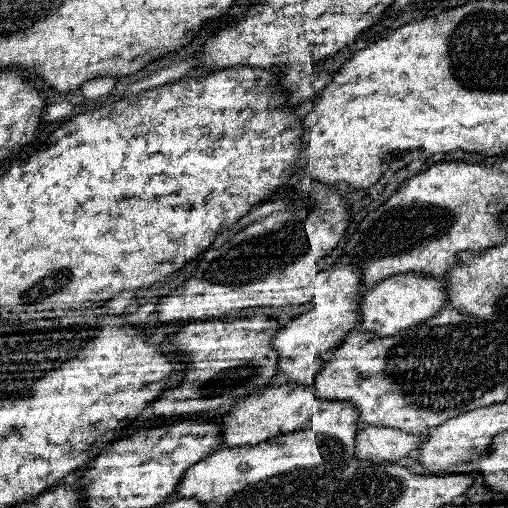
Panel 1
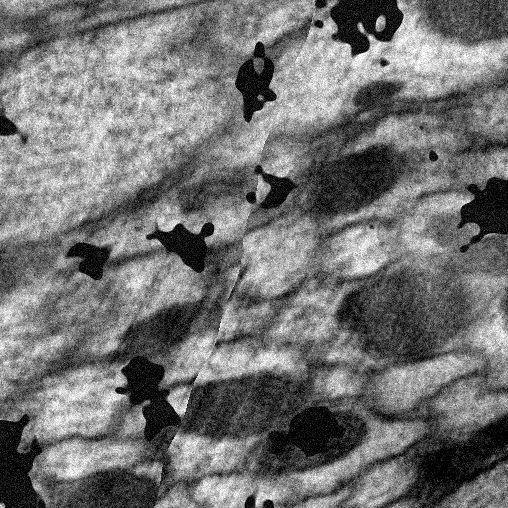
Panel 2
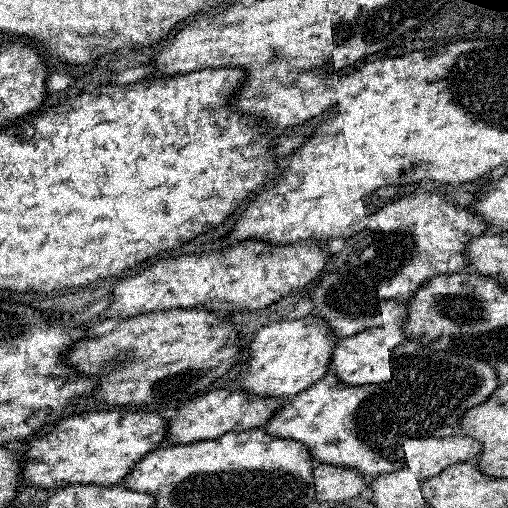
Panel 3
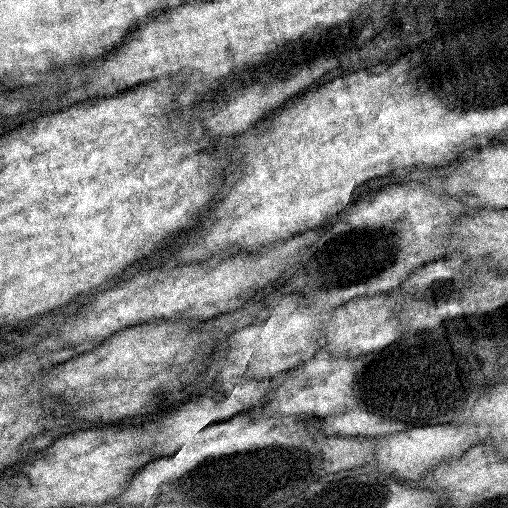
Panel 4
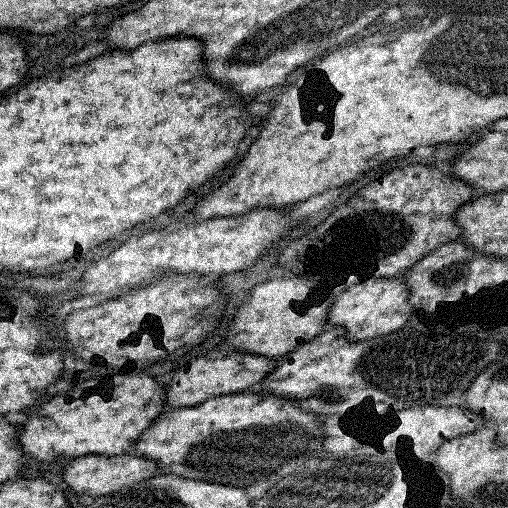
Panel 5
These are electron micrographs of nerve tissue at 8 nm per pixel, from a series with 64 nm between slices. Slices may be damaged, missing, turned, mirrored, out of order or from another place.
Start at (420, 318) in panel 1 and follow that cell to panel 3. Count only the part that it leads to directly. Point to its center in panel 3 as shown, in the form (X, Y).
(377, 356)

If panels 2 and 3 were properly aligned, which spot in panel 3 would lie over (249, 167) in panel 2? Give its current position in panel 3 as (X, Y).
(294, 229)

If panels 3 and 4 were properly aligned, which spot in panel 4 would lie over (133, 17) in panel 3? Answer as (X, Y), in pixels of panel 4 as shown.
(85, 33)

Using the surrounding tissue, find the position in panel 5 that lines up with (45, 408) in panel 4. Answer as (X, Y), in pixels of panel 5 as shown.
(73, 352)

